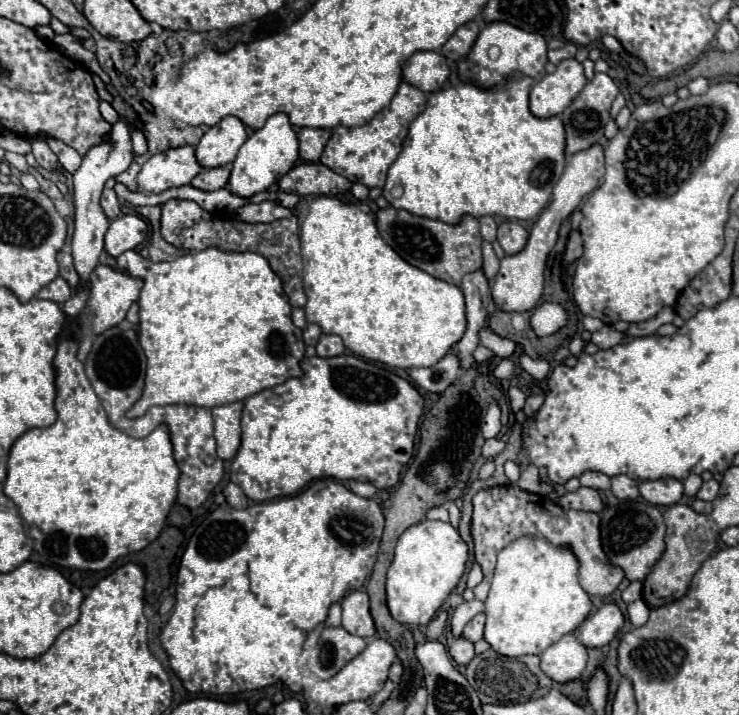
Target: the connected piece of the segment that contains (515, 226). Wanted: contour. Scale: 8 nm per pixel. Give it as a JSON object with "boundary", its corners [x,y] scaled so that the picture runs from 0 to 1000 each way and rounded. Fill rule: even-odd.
{"boundary":[[[687,308],[674,319],[674,338],[677,338],[679,350],[687,358],[693,358],[693,355],[701,355],[712,344],[714,324],[701,310]]]}

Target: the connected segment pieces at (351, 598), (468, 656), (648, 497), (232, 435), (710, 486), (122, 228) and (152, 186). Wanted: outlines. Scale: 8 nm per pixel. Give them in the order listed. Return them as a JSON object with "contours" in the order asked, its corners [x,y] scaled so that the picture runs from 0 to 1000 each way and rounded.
{"contours":[[[[479,825],[463,836],[463,878],[474,887],[484,887],[490,892],[509,890],[506,867],[501,864],[498,831]]],[[[617,892],[609,906],[606,906],[609,917],[614,920],[617,929],[633,929],[641,920],[641,901],[631,898],[631,892]]],[[[899,669],[899,671],[874,671],[863,677],[866,691],[874,702],[885,705],[885,708],[909,708],[915,705],[923,691],[923,674],[912,671],[912,669]]],[[[314,562],[287,571],[292,632],[300,643],[314,643],[317,635],[322,632],[325,579],[327,579],[327,562]]],[[[963,669],[963,671],[950,677],[950,683],[945,685],[942,697],[947,697],[947,699],[966,699],[972,694],[972,685],[974,685],[974,677],[972,677],[969,669]]],[[[165,299],[149,310],[141,333],[141,350],[152,361],[160,361],[171,350],[181,350],[198,333],[198,310],[184,299]]],[[[244,204],[227,210],[225,215],[208,215],[192,238],[187,241],[184,264],[175,264],[198,271],[214,271],[225,263],[257,257],[257,252],[273,238],[263,221],[260,204]]]]}

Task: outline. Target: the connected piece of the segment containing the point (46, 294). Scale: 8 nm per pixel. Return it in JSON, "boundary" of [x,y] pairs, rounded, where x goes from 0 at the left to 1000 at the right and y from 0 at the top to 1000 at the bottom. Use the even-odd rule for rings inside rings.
{"boundary":[[[76,389],[70,392],[65,400],[60,400],[54,408],[51,408],[51,417],[60,417],[60,420],[70,420],[70,422],[78,422],[78,425],[87,425],[92,417],[97,414],[95,408],[95,400],[87,389]]]}

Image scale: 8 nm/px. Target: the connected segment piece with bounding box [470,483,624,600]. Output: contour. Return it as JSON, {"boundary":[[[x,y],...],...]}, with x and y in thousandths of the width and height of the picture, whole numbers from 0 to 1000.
{"boundary":[[[691,676],[650,685],[639,697],[639,708],[641,708],[641,716],[639,716],[636,747],[641,755],[641,780],[644,780],[644,789],[650,789],[652,803],[655,803],[652,814],[641,822],[644,839],[655,839],[660,834],[674,772],[679,766],[685,766],[693,755],[706,752],[712,747],[723,750],[723,752],[742,755],[752,766],[769,764],[785,786],[785,797],[782,797],[785,820],[798,834],[828,831],[844,808],[842,797],[836,797],[834,792],[825,792],[825,786],[820,786],[820,778],[815,775],[812,747],[809,747],[809,724],[812,724],[809,719],[793,719],[793,716],[782,716],[782,713],[760,713],[755,705],[750,705],[739,694],[709,688],[698,680],[691,680]]]}

